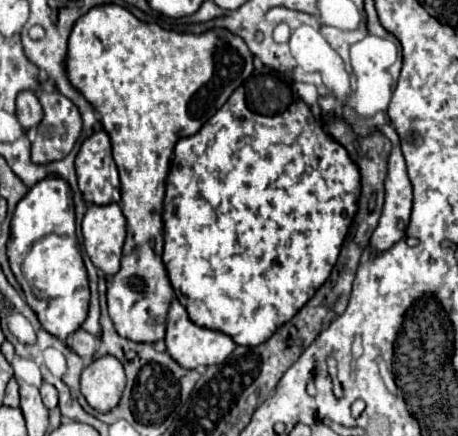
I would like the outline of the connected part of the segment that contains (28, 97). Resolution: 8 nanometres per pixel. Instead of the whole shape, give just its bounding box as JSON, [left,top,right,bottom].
[17,92,43,130]

